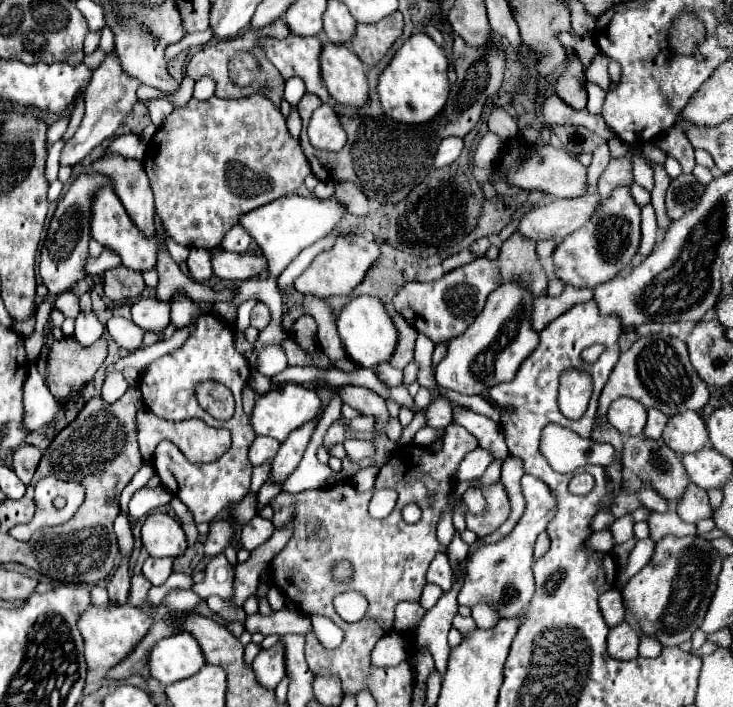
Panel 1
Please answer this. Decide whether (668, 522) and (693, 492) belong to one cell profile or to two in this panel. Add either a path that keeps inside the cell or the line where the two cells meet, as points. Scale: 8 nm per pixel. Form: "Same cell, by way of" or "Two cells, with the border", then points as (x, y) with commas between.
Two cells, with the border (675, 508), (676, 512), (679, 514), (679, 517), (681, 517), (683, 521), (686, 521), (687, 523), (696, 524)

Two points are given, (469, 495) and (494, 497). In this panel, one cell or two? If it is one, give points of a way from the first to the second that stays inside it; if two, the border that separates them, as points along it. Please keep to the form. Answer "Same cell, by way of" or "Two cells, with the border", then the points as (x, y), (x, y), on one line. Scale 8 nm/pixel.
Two cells, with the border (465, 508), (469, 508), (471, 510), (471, 513), (474, 514), (484, 513), (484, 510), (486, 509), (486, 503), (480, 487)

